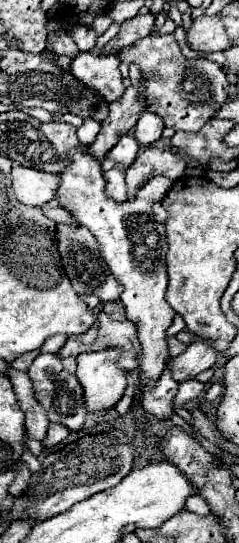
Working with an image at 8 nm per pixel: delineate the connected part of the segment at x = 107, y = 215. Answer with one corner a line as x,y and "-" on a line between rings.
76,152
70,154
72,164
66,172
60,174
60,188
58,188
58,202
60,206
68,208
72,214
76,214
78,222
86,226
98,240
100,254
106,260
110,272
114,278
124,286
124,292
120,296
126,318
136,324
138,328
138,340
140,340
140,354
138,354
138,374
146,382
154,384
156,378
166,368
168,358
168,346
166,346
166,328
172,324
176,312
166,302
166,230
164,224
158,224
152,216
152,204
166,196
166,192
172,186
170,178
156,176
150,182
146,182
134,202
112,202
104,194
104,176
100,170
100,162
92,158
88,152

